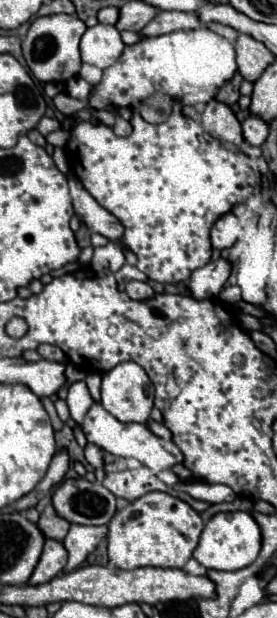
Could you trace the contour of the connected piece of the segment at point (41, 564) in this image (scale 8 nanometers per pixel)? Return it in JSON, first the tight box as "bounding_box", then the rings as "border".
{"bounding_box":[28,539,68,585],"border":[[[46,539],[42,557],[40,557],[28,585],[42,585],[42,583],[48,583],[50,579],[54,579],[64,569],[66,559],[68,559],[68,553],[66,553],[64,545],[60,541]]]}

